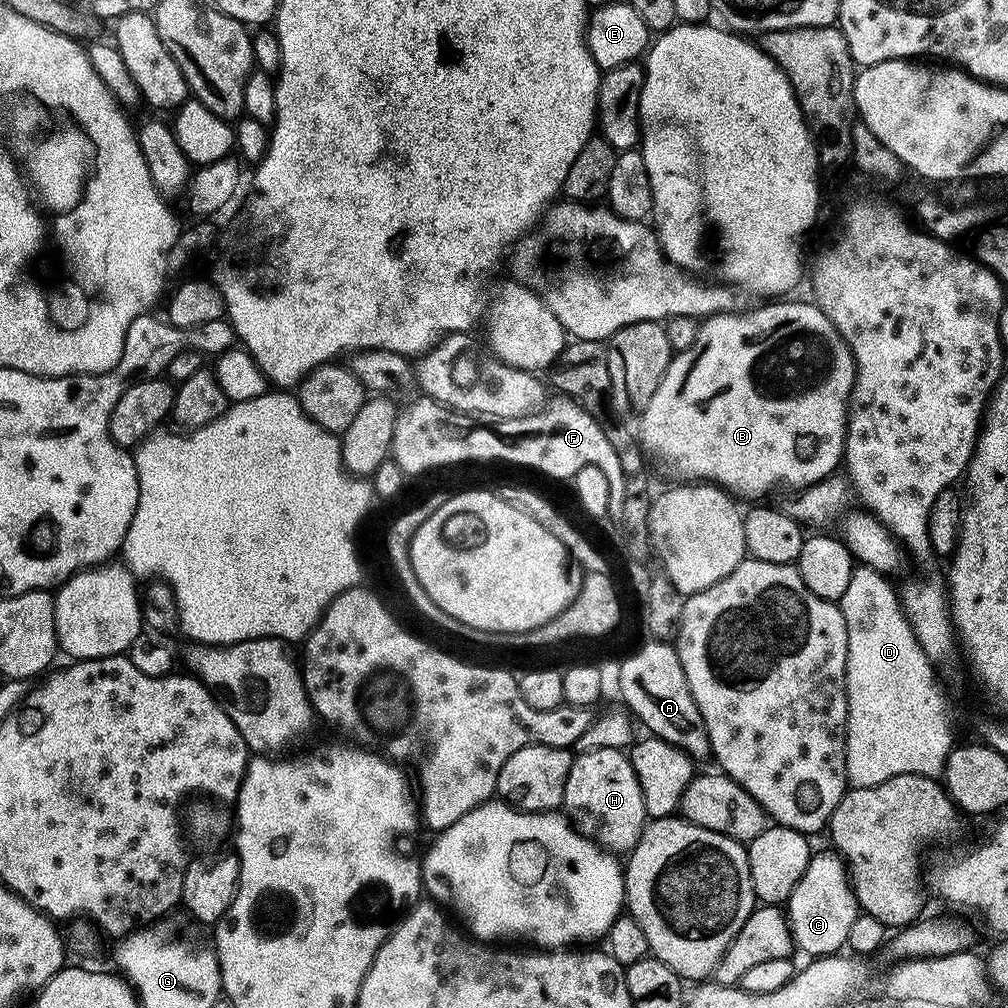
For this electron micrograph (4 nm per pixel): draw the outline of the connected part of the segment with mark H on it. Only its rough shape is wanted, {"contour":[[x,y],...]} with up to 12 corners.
{"contour":[[628,755],[573,757],[562,808],[576,831],[631,852],[648,820]]}

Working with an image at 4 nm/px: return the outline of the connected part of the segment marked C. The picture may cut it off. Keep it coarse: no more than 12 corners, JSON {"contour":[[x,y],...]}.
{"contour":[[817,851],[786,901],[792,943],[839,953],[858,914],[847,867]]}

